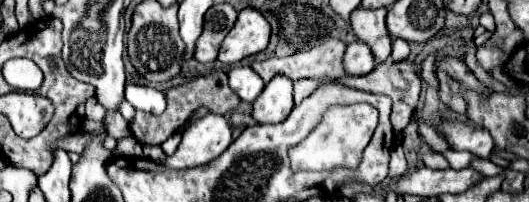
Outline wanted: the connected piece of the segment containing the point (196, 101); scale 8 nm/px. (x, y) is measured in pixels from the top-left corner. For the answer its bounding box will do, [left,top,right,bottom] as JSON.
[130,71,240,145]

